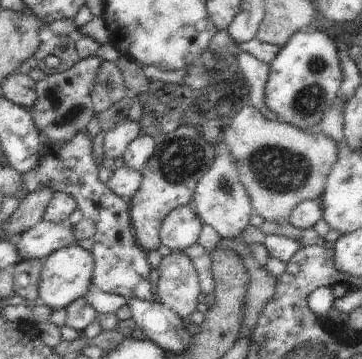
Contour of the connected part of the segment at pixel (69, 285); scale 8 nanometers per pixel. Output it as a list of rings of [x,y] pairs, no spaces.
[[[75,243],[51,253],[43,261],[43,268],[39,273],[39,302],[53,311],[67,308],[73,301],[84,297],[93,287],[93,267],[93,255]]]

